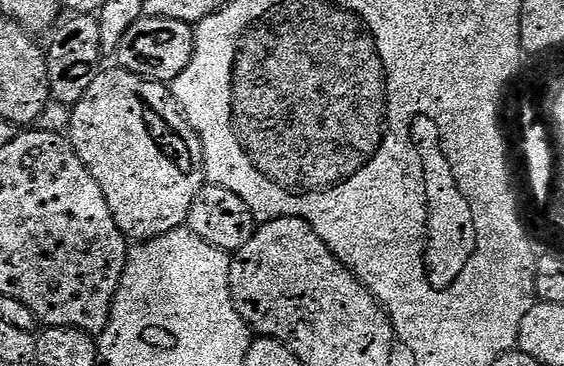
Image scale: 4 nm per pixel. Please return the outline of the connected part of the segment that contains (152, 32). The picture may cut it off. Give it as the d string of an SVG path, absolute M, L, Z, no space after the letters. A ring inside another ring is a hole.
M143 17L136 21L120 37L120 45L116 52L116 63L125 69L136 73L154 83L173 84L184 69L192 61L194 52L194 27L184 21L175 19L159 19L157 17Z

